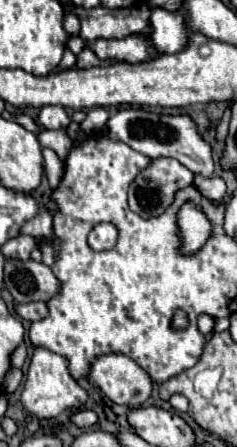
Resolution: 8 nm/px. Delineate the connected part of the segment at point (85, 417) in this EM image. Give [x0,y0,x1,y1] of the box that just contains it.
[71,410,97,426]

